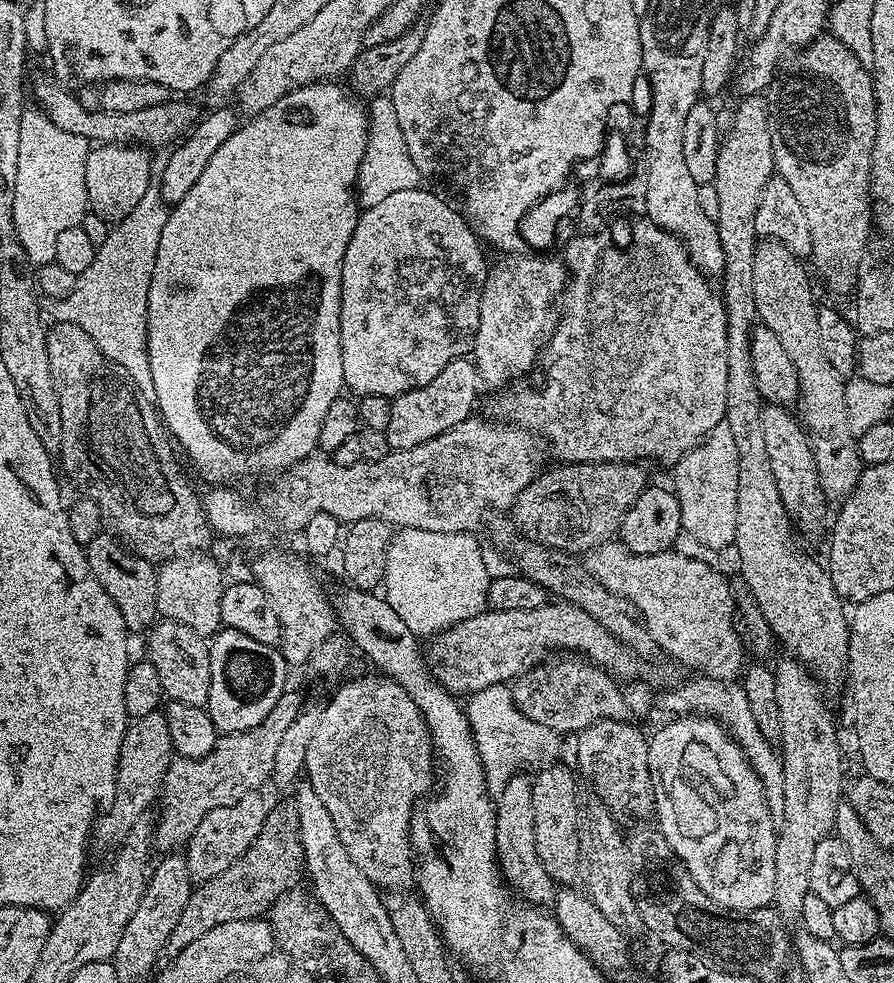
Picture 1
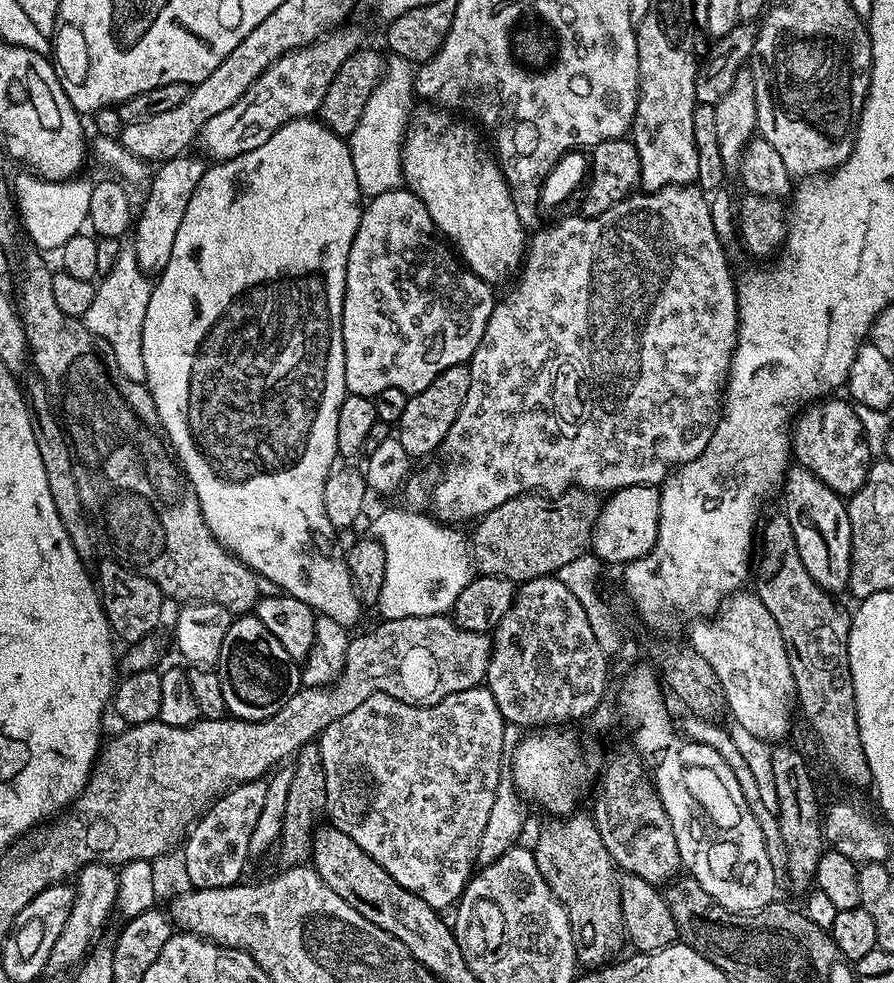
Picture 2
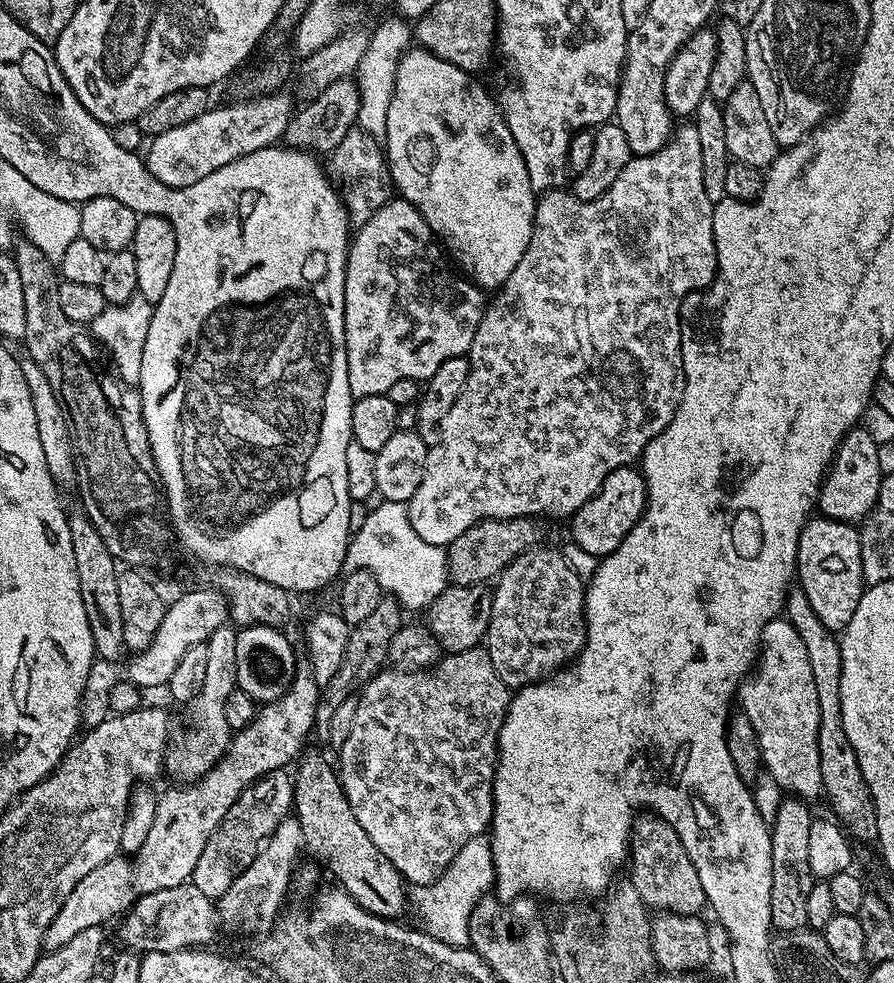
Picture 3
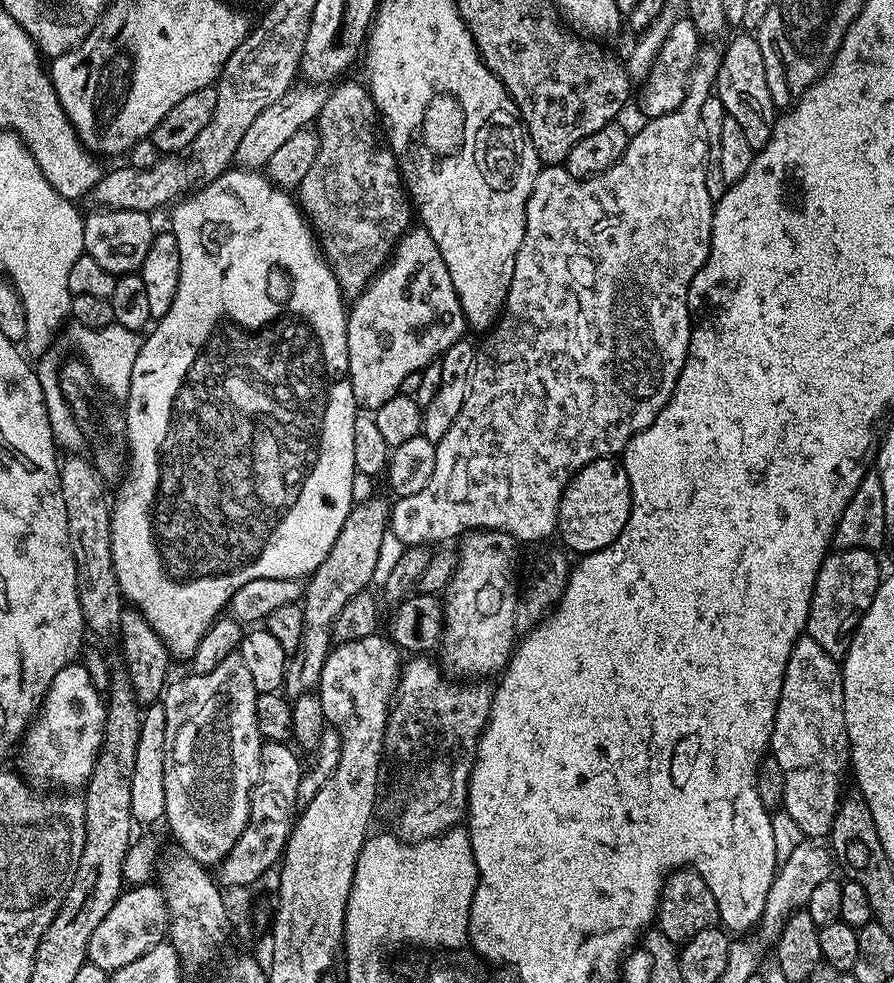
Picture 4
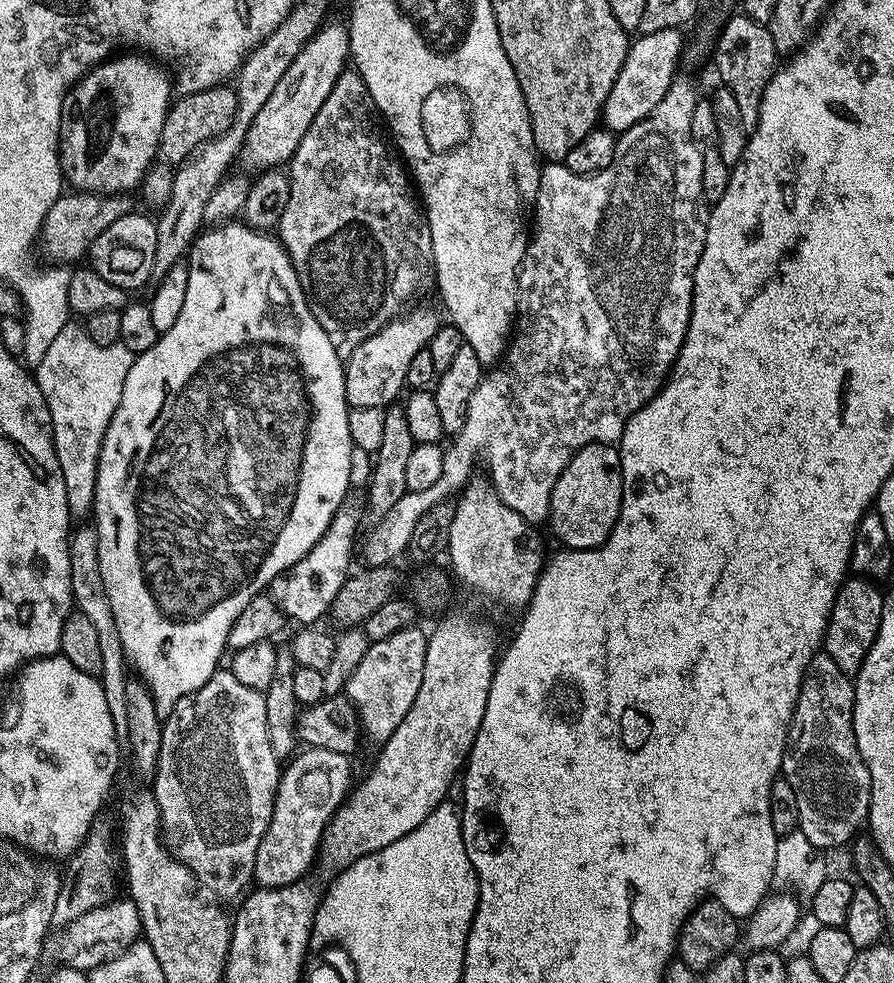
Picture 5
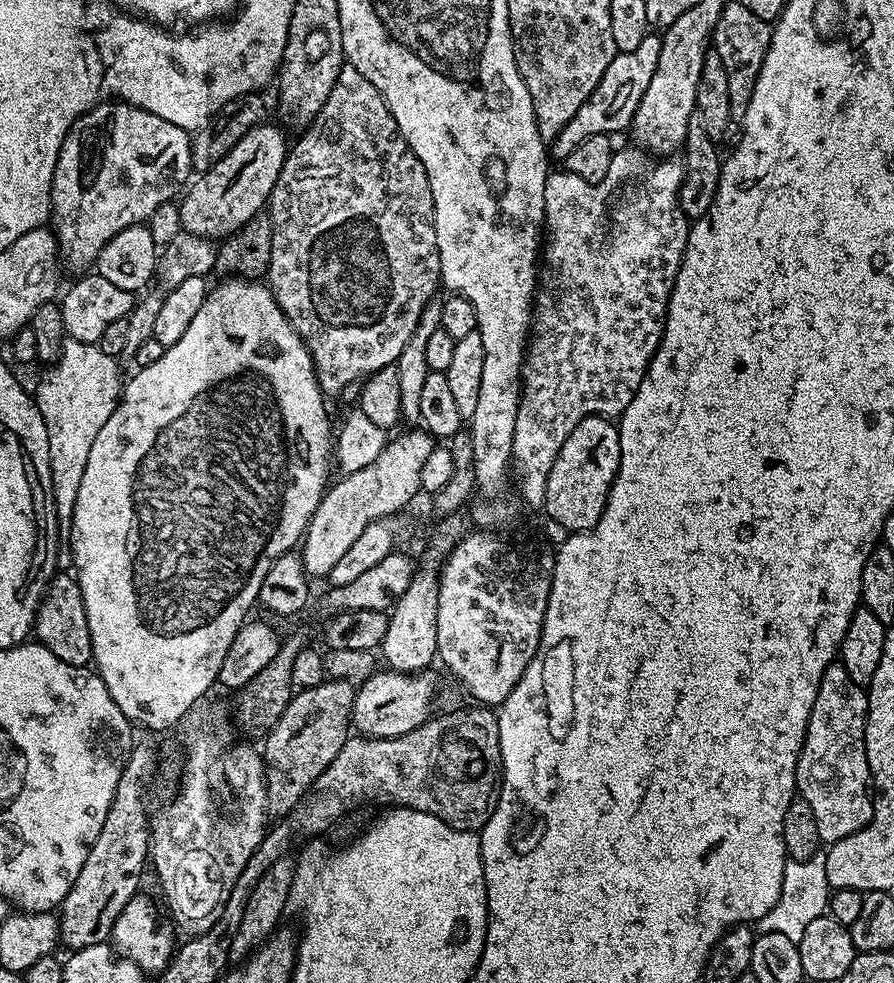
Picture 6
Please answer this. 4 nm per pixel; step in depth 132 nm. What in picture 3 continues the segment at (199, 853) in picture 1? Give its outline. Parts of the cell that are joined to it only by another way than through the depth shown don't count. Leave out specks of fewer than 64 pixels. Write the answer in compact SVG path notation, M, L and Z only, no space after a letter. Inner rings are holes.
M287 771L271 772L255 780L246 791L236 799L234 806L226 814L219 829L210 834L210 842L202 850L198 858L198 866L194 866L194 874L190 883L198 886L206 898L213 902L220 899L226 890L254 862L260 853L265 840L274 834L276 827L293 811L293 777Z

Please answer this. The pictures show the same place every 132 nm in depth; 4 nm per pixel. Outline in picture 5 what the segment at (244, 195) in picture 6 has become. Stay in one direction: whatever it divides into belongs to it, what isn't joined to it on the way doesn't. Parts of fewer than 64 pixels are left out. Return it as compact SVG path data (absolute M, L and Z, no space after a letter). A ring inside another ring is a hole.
M347 23L321 24L310 42L302 46L298 58L290 62L286 74L278 78L278 86L274 86L270 98L266 98L262 110L254 114L254 122L250 122L244 139L242 160L255 170L287 165L294 150L298 150L298 142L302 142L306 130L310 130L310 122L314 122L318 110L322 110L322 102L326 102L330 90L334 90L334 82L338 82L340 75L346 71L349 56Z

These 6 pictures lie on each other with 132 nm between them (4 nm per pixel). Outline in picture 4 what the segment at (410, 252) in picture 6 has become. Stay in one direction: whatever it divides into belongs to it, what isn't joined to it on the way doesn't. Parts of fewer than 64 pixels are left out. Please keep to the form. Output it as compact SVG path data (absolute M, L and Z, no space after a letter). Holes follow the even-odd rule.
M345 79L345 84L337 83L331 89L326 98L325 105L322 106L320 115L314 121L314 127L320 134L318 142L318 158L314 158L314 166L310 166L310 170L306 174L306 178L302 178L298 189L298 203L320 245L320 253L324 256L324 261L328 263L328 269L331 270L338 286L340 287L340 295L344 298L355 298L364 291L364 287L369 280L384 267L387 259L392 254L392 249L396 247L396 243L404 237L404 233L408 231L414 220L414 208L410 203L410 197L400 178L400 165L396 163L396 155L392 153L392 147L388 145L385 133L382 131L382 121L376 110L376 103L372 100L372 94L368 91L363 83L355 84L354 81Z

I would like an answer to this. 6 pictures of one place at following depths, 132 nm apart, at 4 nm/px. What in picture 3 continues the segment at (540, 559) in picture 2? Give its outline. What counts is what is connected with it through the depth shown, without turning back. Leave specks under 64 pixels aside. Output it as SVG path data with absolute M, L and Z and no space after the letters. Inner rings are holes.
M523 516L509 520L483 520L470 526L466 534L458 534L458 538L447 545L449 581L458 587L484 586L495 581L512 560L541 543L540 524L539 519Z

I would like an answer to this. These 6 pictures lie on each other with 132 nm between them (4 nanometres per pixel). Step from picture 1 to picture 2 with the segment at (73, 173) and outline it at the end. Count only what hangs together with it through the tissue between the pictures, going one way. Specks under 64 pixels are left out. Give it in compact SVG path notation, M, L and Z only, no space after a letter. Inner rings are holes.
M20 174L14 180L14 199L22 221L23 231L33 240L35 247L40 250L52 248L58 250L66 241L81 235L82 229L88 224L88 211L90 210L90 194L93 181L80 180L76 184L76 204L68 204L72 200L69 185L63 180L42 180L38 176Z

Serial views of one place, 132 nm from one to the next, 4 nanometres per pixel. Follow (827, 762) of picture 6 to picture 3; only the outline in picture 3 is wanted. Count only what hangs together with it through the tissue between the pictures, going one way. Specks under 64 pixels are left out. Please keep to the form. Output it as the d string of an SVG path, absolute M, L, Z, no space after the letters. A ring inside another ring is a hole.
M787 618L770 621L764 627L760 642L762 651L759 653L754 675L745 679L740 685L738 708L754 726L758 746L761 748L761 761L767 775L772 776L774 782L785 793L805 802L812 802L816 795L819 797L823 793L824 783L822 782L822 758L818 748L818 722L820 721L818 690L814 686L814 670L810 668L806 642L802 642L798 630L794 630L794 626Z

